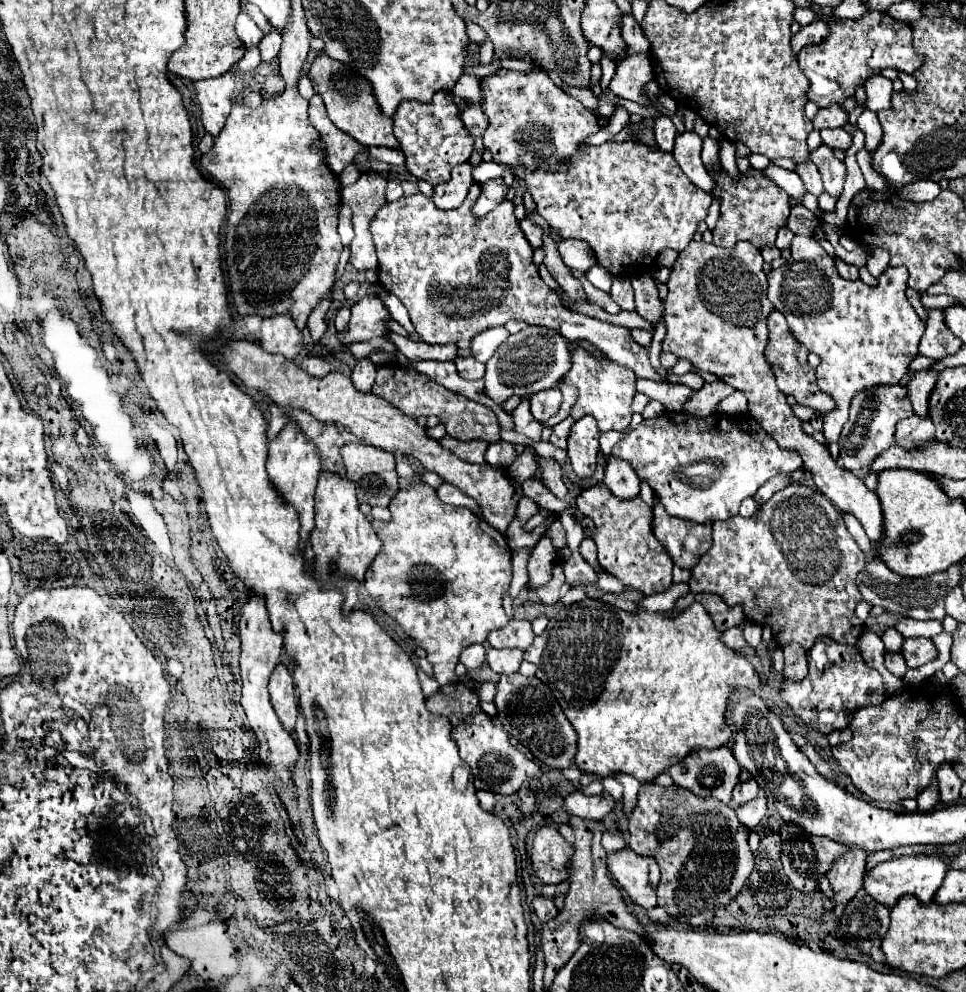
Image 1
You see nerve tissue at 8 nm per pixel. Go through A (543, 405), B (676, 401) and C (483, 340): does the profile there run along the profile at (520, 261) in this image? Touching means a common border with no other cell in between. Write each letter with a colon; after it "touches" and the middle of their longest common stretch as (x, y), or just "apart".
A: apart
B: touches (651, 379)
C: touches (485, 329)

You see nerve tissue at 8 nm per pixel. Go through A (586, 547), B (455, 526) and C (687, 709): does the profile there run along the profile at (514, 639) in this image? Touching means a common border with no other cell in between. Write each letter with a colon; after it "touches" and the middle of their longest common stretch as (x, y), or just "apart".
A: apart
B: touches (497, 628)
C: touches (530, 644)

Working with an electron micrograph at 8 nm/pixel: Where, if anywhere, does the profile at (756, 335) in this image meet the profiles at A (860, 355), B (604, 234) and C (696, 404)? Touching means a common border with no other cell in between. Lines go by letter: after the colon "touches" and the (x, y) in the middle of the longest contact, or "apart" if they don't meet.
A: touches (767, 293)
B: touches (686, 246)
C: touches (727, 383)

